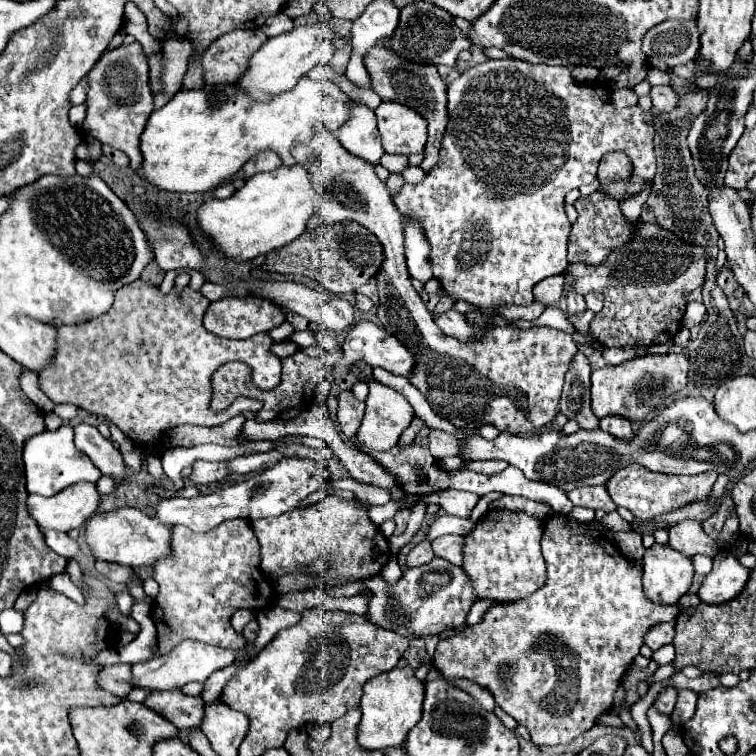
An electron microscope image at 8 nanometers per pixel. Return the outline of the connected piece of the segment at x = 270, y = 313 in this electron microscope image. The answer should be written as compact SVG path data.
M247 295L243 299L221 299L221 301L215 301L209 305L205 317L203 317L203 323L205 323L205 329L219 335L219 337L227 337L227 339L249 339L257 333L263 333L263 331L271 331L273 327L281 325L285 321L285 313L273 305L271 301L267 299L261 299L261 297L253 297L253 295Z

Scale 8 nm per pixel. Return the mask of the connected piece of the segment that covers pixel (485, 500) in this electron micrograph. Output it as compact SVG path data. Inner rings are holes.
M491 492L481 496L481 499L478 501L477 505L471 512L470 520L477 522L487 511L489 511L489 505L491 502L500 499L505 494L501 492Z

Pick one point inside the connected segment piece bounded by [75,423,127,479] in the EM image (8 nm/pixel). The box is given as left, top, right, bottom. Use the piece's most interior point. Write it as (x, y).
(88, 440)

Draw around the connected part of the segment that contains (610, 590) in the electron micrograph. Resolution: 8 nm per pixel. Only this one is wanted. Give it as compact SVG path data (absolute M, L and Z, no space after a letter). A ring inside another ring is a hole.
M549 515L541 539L547 563L545 587L523 601L489 607L477 625L439 641L433 655L433 665L443 679L467 679L485 687L505 713L529 729L535 745L567 745L589 731L597 717L613 707L615 691L639 653L645 633L663 621L673 621L679 613L677 605L655 605L645 597L641 565L629 563L605 535L593 543L583 533L575 533L575 527L579 529L579 521L567 515Z

